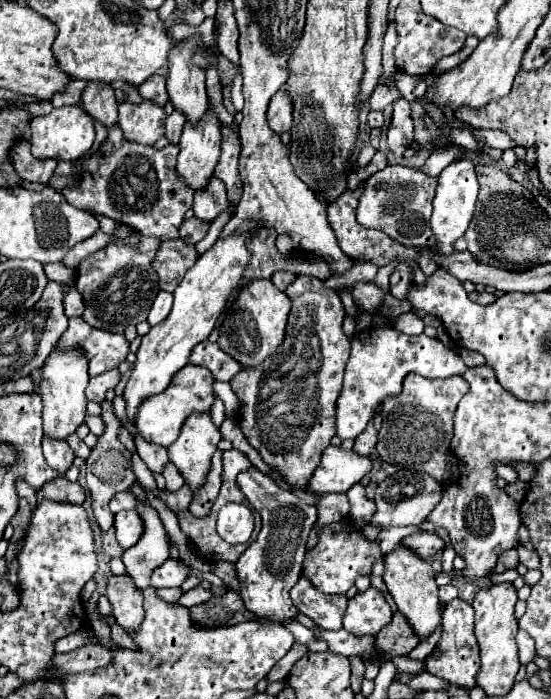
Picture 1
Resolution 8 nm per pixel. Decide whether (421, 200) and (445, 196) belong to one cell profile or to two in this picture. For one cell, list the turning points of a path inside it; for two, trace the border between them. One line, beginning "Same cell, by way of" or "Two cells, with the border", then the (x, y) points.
Two cells, with the border (435, 250), (437, 248), (438, 242), (436, 240), (434, 231), (432, 230), (430, 220), (433, 212), (432, 202), (436, 193), (437, 178)

